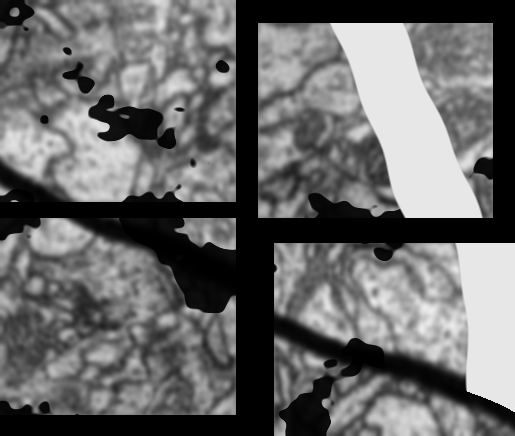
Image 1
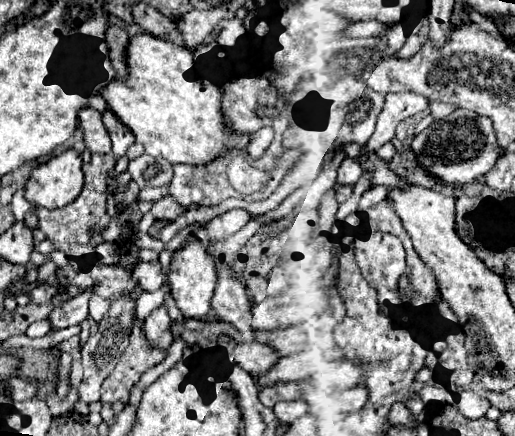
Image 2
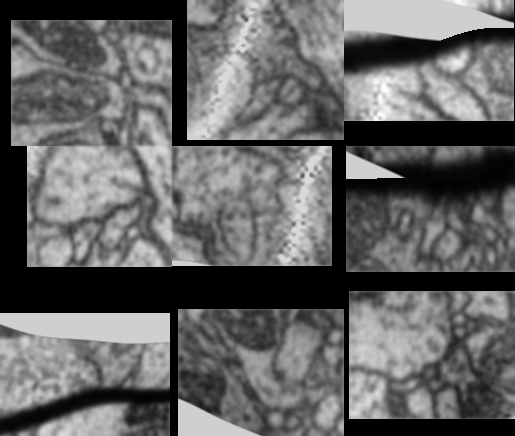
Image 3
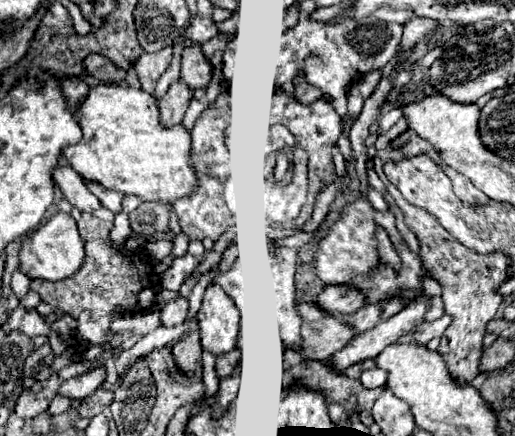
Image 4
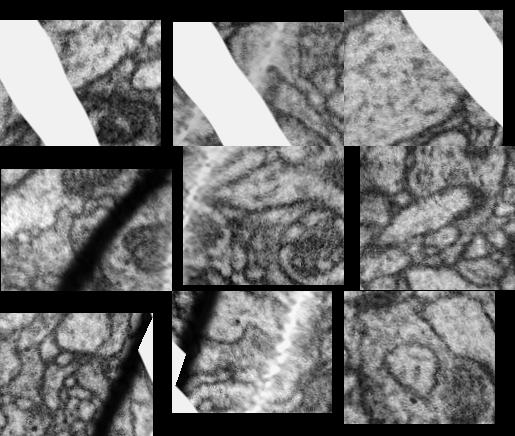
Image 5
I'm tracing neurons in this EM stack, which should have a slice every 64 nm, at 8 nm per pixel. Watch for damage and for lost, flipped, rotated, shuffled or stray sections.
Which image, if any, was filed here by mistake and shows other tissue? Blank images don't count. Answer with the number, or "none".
none

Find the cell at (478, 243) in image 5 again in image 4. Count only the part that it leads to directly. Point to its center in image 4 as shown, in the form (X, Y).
(504, 329)

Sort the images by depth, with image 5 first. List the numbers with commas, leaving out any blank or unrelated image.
5, 2, 4, 1, 3

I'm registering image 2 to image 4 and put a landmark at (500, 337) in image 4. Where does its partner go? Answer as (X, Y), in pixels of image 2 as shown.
(412, 427)

